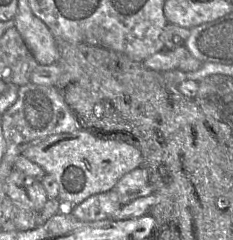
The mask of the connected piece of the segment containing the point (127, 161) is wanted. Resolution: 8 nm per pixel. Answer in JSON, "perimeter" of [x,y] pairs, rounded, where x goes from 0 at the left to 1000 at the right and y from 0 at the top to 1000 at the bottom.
{"perimeter":[[[348,542],[206,567],[120,608],[90,642],[232,738],[253,775],[249,829],[288,863],[476,792],[536,725],[614,692],[614,650],[588,608]]]}

